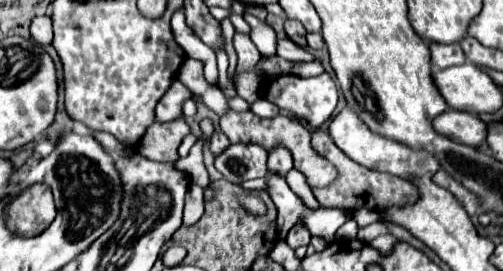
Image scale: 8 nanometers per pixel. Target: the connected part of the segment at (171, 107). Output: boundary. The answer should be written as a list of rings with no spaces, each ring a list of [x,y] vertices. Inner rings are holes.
[[[174,78],[170,88],[160,98],[160,102],[155,108],[155,121],[159,123],[170,122],[183,116],[182,102],[184,102],[184,98],[190,98],[190,96],[192,96],[192,92],[178,78]]]

